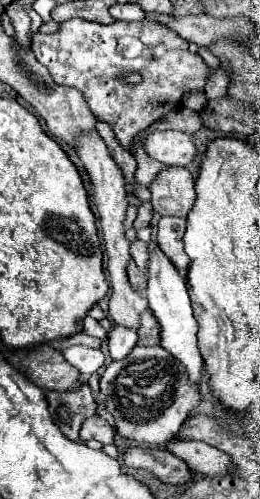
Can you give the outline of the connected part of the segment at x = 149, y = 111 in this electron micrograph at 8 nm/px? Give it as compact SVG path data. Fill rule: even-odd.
M76 18L76 20L64 22L56 34L42 34L42 32L34 34L32 50L38 58L38 62L50 70L56 84L72 86L84 94L94 116L106 120L112 126L112 130L122 146L128 146L130 140L138 132L146 130L152 122L160 120L170 110L178 108L184 92L202 90L204 82L206 82L206 74L208 74L206 62L198 54L192 54L188 50L188 42L184 38L180 38L174 30L166 28L164 24L160 24L156 20L114 22L110 26L104 26L104 24ZM130 72L140 74L142 82L138 82L138 84L124 82L122 76L126 76Z

